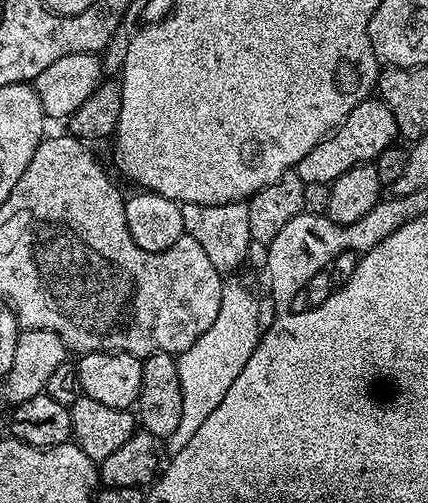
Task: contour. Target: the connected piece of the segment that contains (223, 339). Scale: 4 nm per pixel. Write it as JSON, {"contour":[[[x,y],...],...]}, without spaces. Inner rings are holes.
{"contour":[[[232,280],[225,281],[224,291],[222,292],[222,308],[218,308],[218,320],[214,320],[214,324],[210,324],[210,328],[206,328],[206,332],[202,332],[202,336],[198,336],[198,340],[194,340],[194,344],[186,351],[185,354],[179,355],[178,358],[178,374],[182,380],[182,416],[178,420],[178,428],[174,428],[174,432],[166,439],[166,446],[169,446],[169,451],[175,452],[186,448],[186,444],[190,444],[190,436],[194,436],[194,432],[198,432],[202,428],[202,424],[208,422],[208,417],[214,414],[216,410],[224,405],[224,397],[226,392],[232,390],[232,386],[235,382],[239,382],[240,373],[242,368],[248,366],[248,362],[255,355],[256,346],[262,340],[262,329],[260,330],[260,302],[243,286],[240,282],[231,282]]]}

